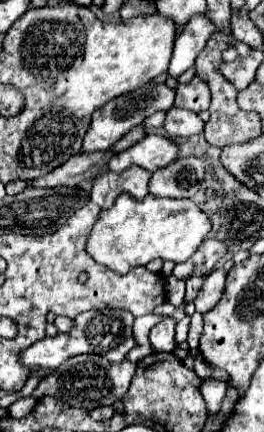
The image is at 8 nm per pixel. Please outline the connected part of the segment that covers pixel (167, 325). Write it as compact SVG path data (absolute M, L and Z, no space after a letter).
M165 317L149 333L149 341L155 347L155 351L167 351L167 353L171 353L177 347L173 337L175 337L175 319L173 317Z

